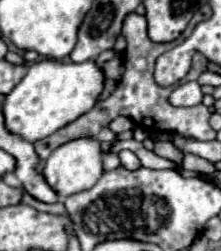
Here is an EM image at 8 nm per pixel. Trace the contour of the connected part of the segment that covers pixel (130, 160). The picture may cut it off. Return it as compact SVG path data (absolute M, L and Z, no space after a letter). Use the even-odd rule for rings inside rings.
M130 150L118 152L118 158L120 158L120 162L122 162L122 166L124 166L126 170L138 170L138 168L140 168L138 156L136 156L134 152L130 152Z

